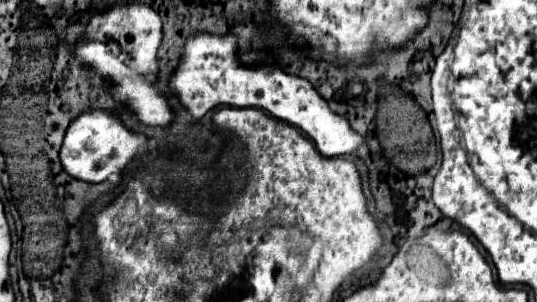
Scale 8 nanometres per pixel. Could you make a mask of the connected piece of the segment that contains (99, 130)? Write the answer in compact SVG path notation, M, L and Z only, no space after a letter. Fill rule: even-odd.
M101 109L81 113L67 129L63 147L61 147L61 163L63 169L75 179L87 183L101 183L111 175L117 175L137 153L139 147L145 145L145 135L135 135L121 125L121 121Z

